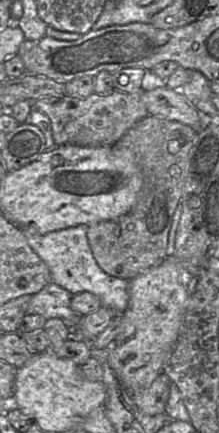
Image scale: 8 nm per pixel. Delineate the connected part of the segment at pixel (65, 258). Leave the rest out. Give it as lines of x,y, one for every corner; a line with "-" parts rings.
80,224
45,235
39,234
30,227
20,227
20,229
28,245
48,266
53,283
73,295
80,292
90,292
100,299
102,306
113,309
116,315
123,314
129,302
129,281
108,275
99,267
87,239
88,226

